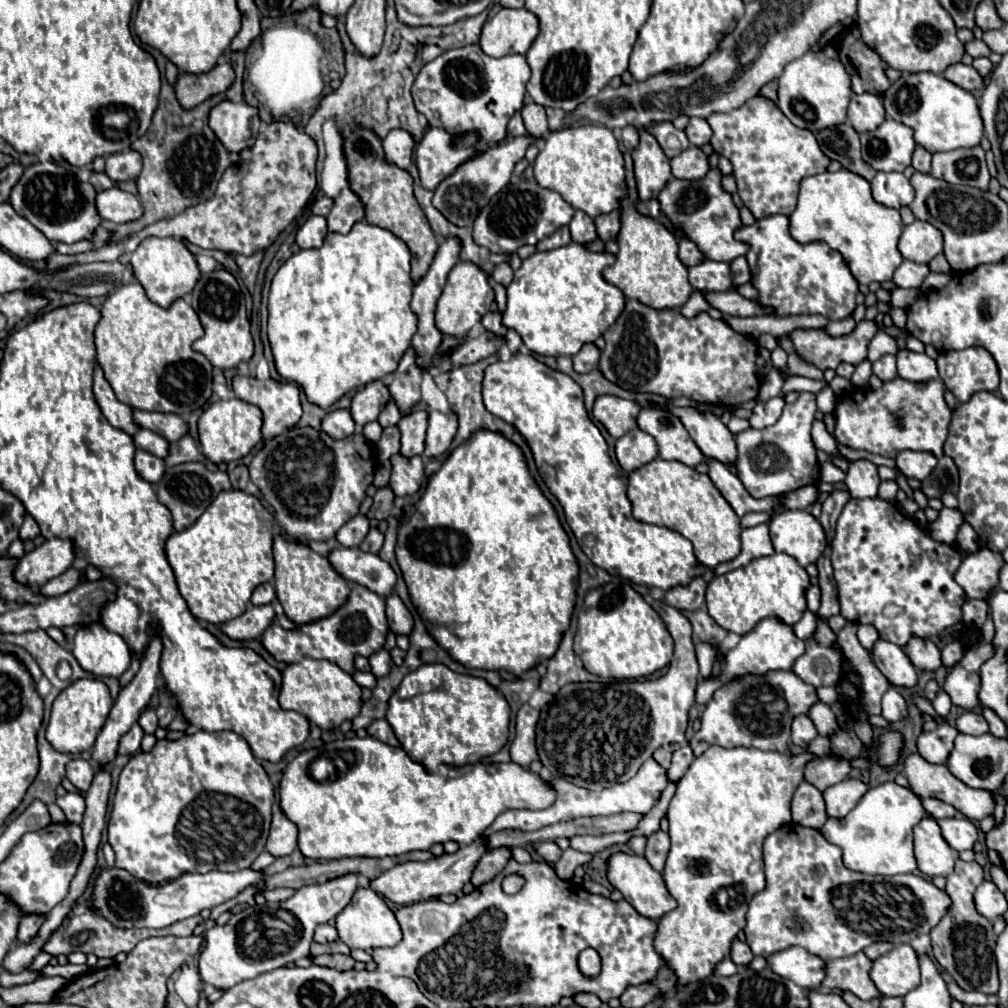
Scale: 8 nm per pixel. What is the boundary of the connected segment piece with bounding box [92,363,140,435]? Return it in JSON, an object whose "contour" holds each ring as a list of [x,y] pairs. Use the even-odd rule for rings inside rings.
{"contour":[[[94,363],[94,381],[92,381],[92,391],[96,397],[96,403],[102,411],[102,415],[108,419],[108,423],[116,429],[126,431],[128,435],[134,435],[140,427],[132,423],[132,407],[126,403],[120,403],[108,385],[108,381],[102,375],[102,369],[98,363]]]}

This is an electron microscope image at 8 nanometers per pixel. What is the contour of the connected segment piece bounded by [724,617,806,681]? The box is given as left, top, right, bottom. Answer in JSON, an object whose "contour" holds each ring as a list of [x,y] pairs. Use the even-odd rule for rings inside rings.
{"contour":[[[772,617],[772,619],[762,619],[754,631],[746,633],[740,643],[724,655],[724,673],[726,681],[736,679],[736,675],[746,675],[748,671],[776,671],[776,669],[792,669],[794,661],[806,651],[806,641],[798,639],[794,635],[794,629],[786,625],[782,619]]]}

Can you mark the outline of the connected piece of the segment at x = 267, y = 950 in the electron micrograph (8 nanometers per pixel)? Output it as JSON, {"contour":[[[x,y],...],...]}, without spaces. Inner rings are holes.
{"contour":[[[344,875],[340,879],[332,879],[324,885],[308,885],[294,893],[284,903],[284,911],[290,913],[290,923],[278,919],[274,913],[268,919],[274,919],[276,925],[270,927],[270,921],[264,921],[262,913],[258,909],[248,907],[246,911],[234,913],[234,917],[226,925],[214,925],[206,931],[204,939],[206,945],[200,953],[200,977],[206,985],[214,985],[218,989],[230,989],[240,981],[254,979],[260,973],[274,971],[278,967],[284,967],[288,963],[296,963],[302,957],[310,955],[310,945],[314,937],[314,929],[322,923],[328,923],[334,919],[352,899],[356,887],[358,887],[356,875]],[[246,937],[246,957],[242,953]]]}

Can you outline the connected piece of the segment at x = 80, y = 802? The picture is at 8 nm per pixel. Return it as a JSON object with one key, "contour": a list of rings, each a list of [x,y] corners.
{"contour":[[[78,791],[66,793],[62,797],[56,797],[56,805],[64,811],[64,815],[66,815],[66,819],[70,823],[76,823],[76,825],[82,823],[82,815],[84,815],[84,807],[86,805],[84,805],[84,797]]]}

